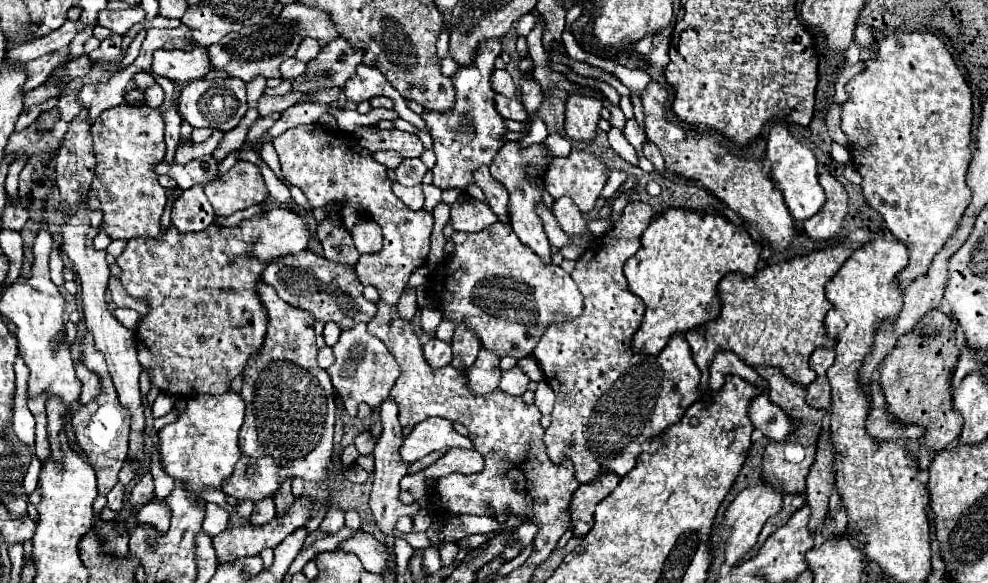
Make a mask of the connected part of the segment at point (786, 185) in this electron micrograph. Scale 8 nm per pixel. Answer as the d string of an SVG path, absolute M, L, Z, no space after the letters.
M775 124L771 128L769 140L767 140L767 160L771 162L771 180L773 186L783 194L785 204L791 212L791 216L797 222L805 222L807 218L815 216L823 204L825 204L825 192L821 188L821 184L817 182L819 172L817 172L817 160L813 156L813 152L803 146L801 142L797 142L781 124Z

